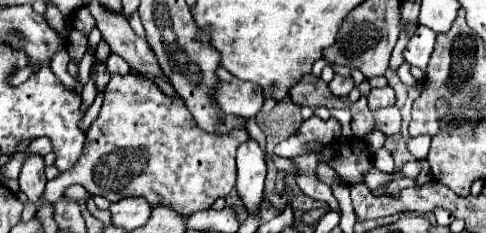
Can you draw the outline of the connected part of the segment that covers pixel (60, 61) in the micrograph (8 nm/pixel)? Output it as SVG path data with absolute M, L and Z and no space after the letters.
M64 46L59 50L52 59L51 68L56 77L63 83L63 85L69 90L75 90L77 81L74 77L68 74L67 65L70 61L70 56Z

